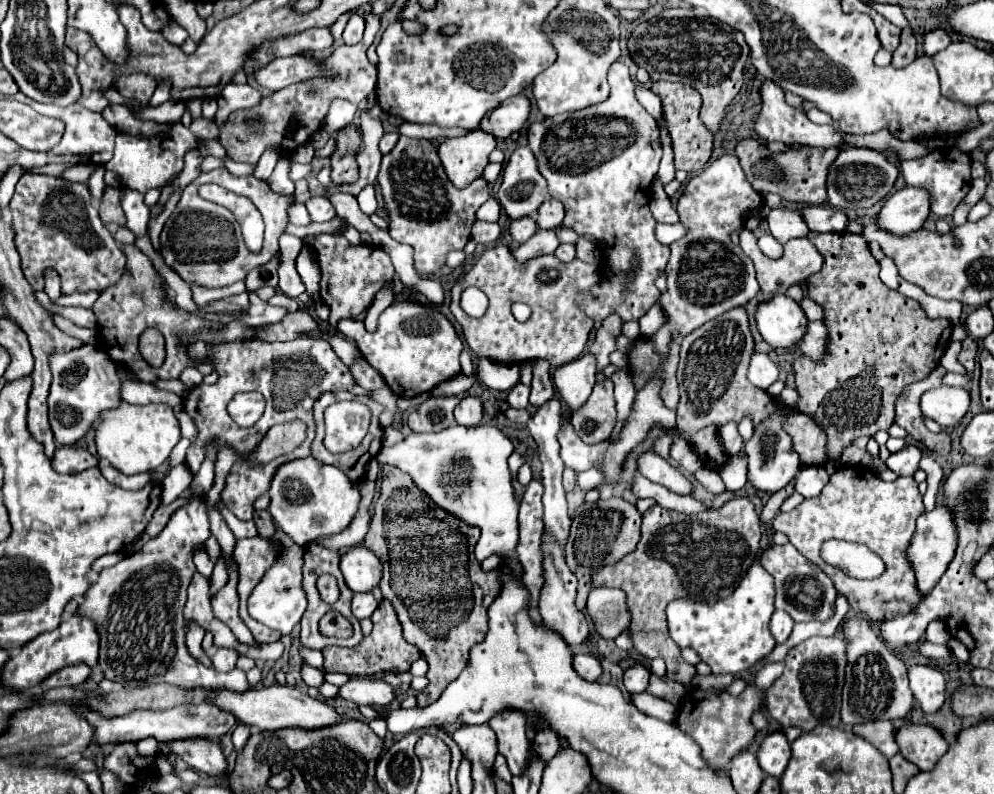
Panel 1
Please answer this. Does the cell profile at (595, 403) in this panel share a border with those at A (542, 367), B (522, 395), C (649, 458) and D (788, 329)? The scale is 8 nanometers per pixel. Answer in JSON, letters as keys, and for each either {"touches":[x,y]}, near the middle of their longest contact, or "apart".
{"A":"apart","B":"apart","C":"apart","D":"apart"}

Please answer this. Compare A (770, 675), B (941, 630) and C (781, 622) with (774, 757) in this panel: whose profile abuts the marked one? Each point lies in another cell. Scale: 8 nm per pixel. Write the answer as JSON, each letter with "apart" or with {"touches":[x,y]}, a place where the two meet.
{"A":"apart","B":"apart","C":"apart"}

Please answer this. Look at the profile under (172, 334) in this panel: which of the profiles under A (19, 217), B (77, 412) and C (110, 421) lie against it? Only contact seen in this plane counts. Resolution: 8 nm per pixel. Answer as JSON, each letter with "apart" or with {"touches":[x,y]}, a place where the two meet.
{"A":{"touches":[121,275]},"B":{"touches":[111,360]},"C":"apart"}

